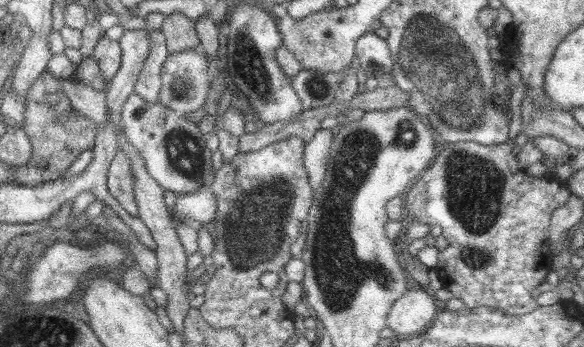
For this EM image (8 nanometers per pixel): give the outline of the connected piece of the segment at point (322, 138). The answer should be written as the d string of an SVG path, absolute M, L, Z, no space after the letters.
M319 128L313 134L313 138L306 142L304 146L304 167L309 183L311 183L311 192L317 191L319 185L325 177L327 169L327 159L333 142L334 129Z

